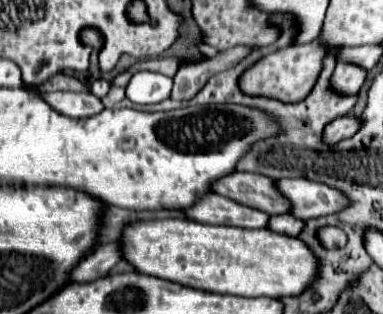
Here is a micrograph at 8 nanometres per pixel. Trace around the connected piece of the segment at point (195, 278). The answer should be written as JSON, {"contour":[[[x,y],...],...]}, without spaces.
{"contour":[[[190,219],[138,221],[124,229],[122,253],[136,271],[210,293],[240,297],[296,297],[318,279],[320,259],[296,237],[272,229],[204,225]]]}

